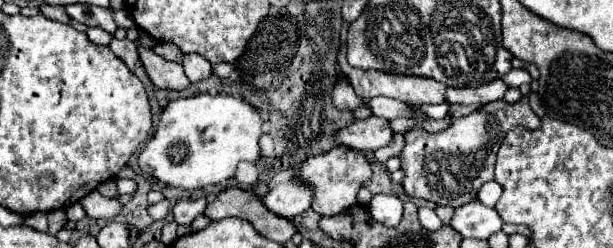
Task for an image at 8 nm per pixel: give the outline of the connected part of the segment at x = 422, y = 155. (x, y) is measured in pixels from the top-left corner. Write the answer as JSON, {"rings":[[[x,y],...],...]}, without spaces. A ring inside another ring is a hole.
{"rings":[[[523,95],[513,105],[503,101],[503,99],[499,99],[499,101],[483,105],[481,109],[477,109],[475,113],[471,113],[467,117],[451,119],[449,127],[439,131],[439,133],[427,133],[421,127],[411,127],[409,131],[403,133],[405,147],[403,147],[401,155],[399,155],[401,169],[405,173],[405,177],[403,177],[405,193],[409,197],[419,197],[419,199],[425,199],[425,201],[433,201],[437,205],[451,205],[451,207],[459,207],[459,205],[465,205],[467,201],[477,199],[479,187],[493,179],[495,155],[497,155],[497,149],[499,149],[499,145],[503,141],[503,133],[507,133],[513,125],[523,125],[527,129],[537,129],[539,123],[541,123],[539,117],[529,107],[529,97]]]}

